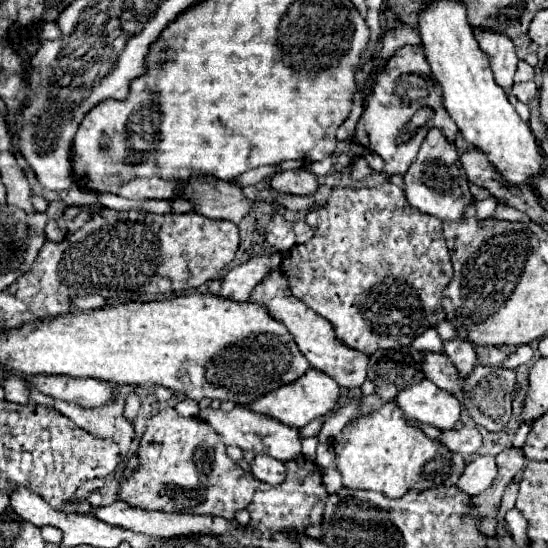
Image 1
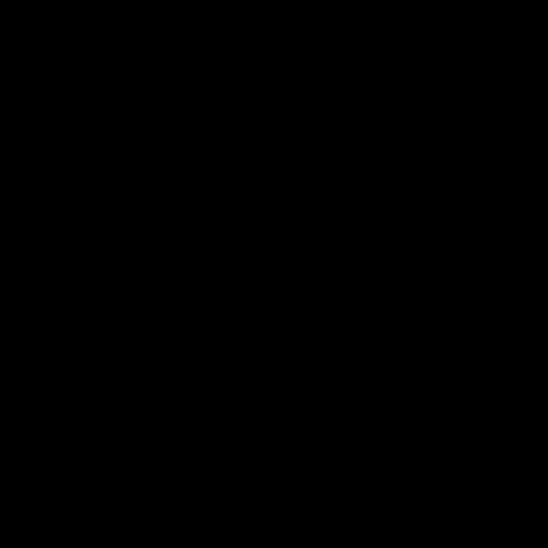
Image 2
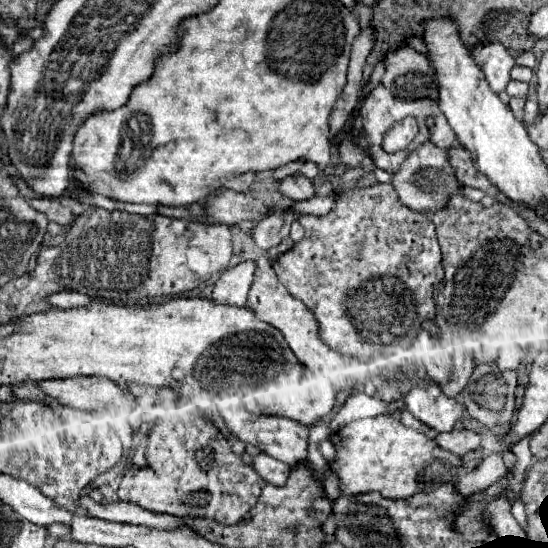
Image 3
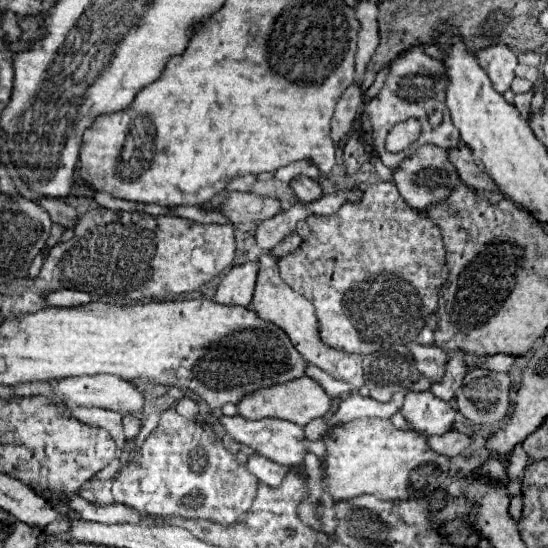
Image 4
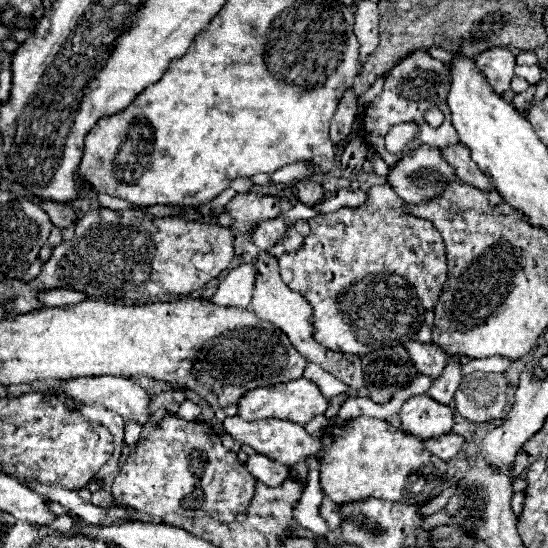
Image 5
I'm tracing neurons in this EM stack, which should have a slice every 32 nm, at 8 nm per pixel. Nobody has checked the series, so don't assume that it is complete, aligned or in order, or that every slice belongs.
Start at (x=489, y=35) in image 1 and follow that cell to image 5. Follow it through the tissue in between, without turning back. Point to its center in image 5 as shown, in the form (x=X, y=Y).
(x=497, y=65)

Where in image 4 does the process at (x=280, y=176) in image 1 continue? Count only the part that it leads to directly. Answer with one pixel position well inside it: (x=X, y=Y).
(x=307, y=189)

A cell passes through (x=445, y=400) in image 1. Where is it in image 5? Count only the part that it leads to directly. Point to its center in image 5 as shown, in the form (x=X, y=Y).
(x=423, y=418)

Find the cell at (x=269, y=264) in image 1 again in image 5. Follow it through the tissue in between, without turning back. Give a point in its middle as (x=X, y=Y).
(x=236, y=290)

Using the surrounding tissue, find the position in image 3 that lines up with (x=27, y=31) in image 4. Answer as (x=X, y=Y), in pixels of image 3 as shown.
(x=22, y=32)

